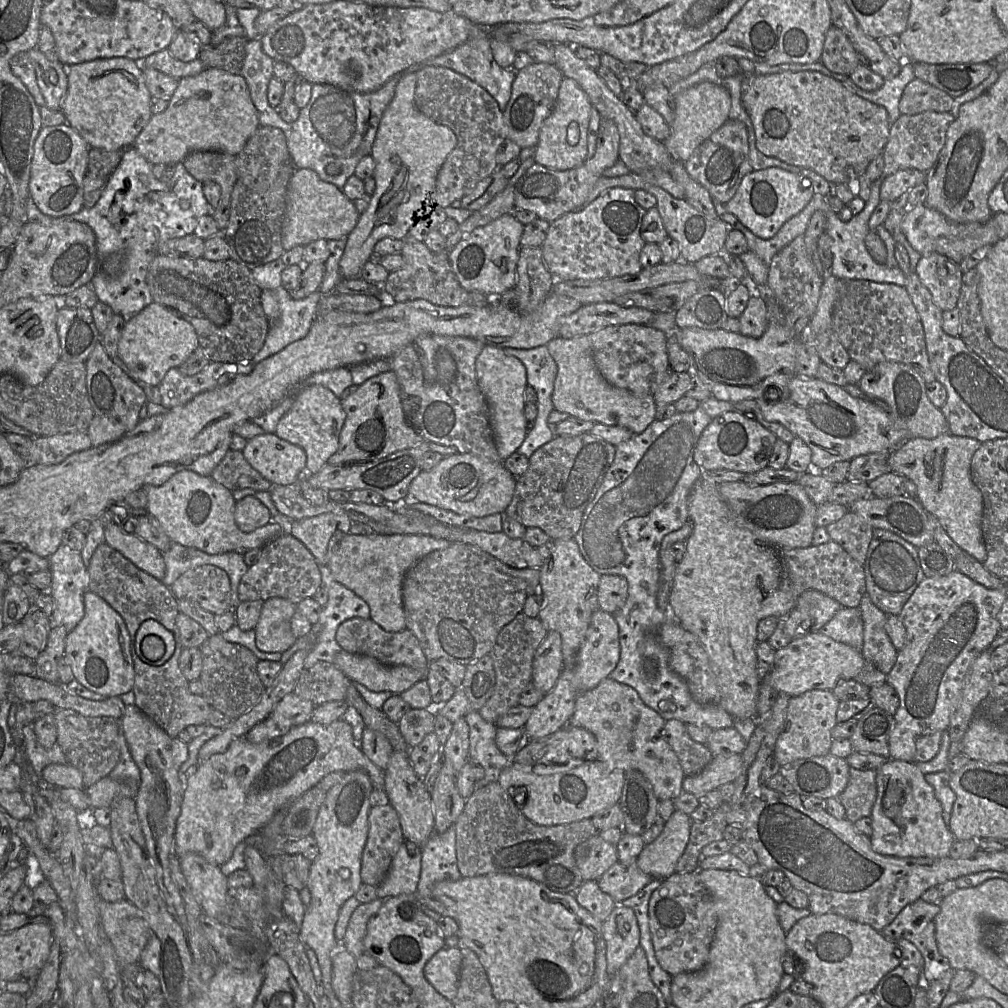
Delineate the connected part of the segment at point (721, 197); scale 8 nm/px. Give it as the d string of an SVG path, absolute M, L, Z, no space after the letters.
M729 119L694 150L684 165L691 178L705 187L714 199L726 204L735 195L743 177L754 170L749 148L747 125L743 121Z

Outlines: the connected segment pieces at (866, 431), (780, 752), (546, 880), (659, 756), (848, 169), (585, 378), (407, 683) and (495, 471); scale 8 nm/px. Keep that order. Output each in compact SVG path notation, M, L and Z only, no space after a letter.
M795 375L789 390L789 398L778 404L769 405L762 398L755 401L765 420L783 425L807 444L812 452L811 467L816 471L865 454L892 451L906 440L906 430L890 413L851 396L841 386Z
M811 690L790 698L784 729L777 739L773 754L773 757L781 766L798 759L818 757L829 754L831 743L833 741L831 730L838 723L836 714L839 703L840 700L835 697L832 691L826 690Z
M498 782L475 788L466 799L463 811L453 826L456 831L457 866L462 877L495 873L518 875L535 880L555 892L572 895L584 882L575 860L575 849L582 842L603 832L598 831L590 819L556 826L542 826L533 823L523 815L510 791L505 790Z
M606 678L595 688L577 697L568 725L584 728L595 736L598 761L622 771L640 771L650 781L655 796L663 801L672 800L683 792L682 783L686 777L675 752L662 736L665 722L657 712L643 703L635 689L611 678Z
M722 56L714 62L720 77L740 76L741 101L752 125L752 143L769 157L812 170L833 185L848 184L865 173L869 163L882 154L891 123L885 107L847 89L842 82L818 71L784 71L772 74L745 74L737 58Z
M589 335L555 338L546 346L558 367L552 394L554 410L584 421L623 427L634 434L642 433L656 420L656 402L652 394L637 396L603 378L595 364Z
M341 650L334 664L352 681L374 692L388 691L394 695L408 690L424 679L421 673L408 666L388 666L376 659Z
M458 452L444 456L431 470L422 470L411 482L408 494L414 501L434 505L459 515L483 517L504 513L511 503L515 487L516 478L502 462Z

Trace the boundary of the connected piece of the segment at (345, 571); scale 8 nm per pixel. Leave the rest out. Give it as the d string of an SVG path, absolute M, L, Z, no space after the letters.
M425 534L345 535L328 567L336 581L361 597L370 608L370 618L388 632L406 628L402 587L408 570L432 551L445 549L451 542Z

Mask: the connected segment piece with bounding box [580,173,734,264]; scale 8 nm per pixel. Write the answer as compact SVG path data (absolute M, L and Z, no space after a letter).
M629 173L617 177L601 176L589 192L584 204L580 208L583 208L584 206L594 201L608 189L616 187L631 188L633 190L643 189L656 198L656 208L660 213L664 228L667 231L668 236L677 241L680 246L680 261L694 264L696 261L704 257L717 255L721 250L724 249L725 241L729 231L734 229L727 222L719 218L707 217L692 205L690 205L685 199L678 199L673 197L664 189L650 184L639 174L635 173Z

